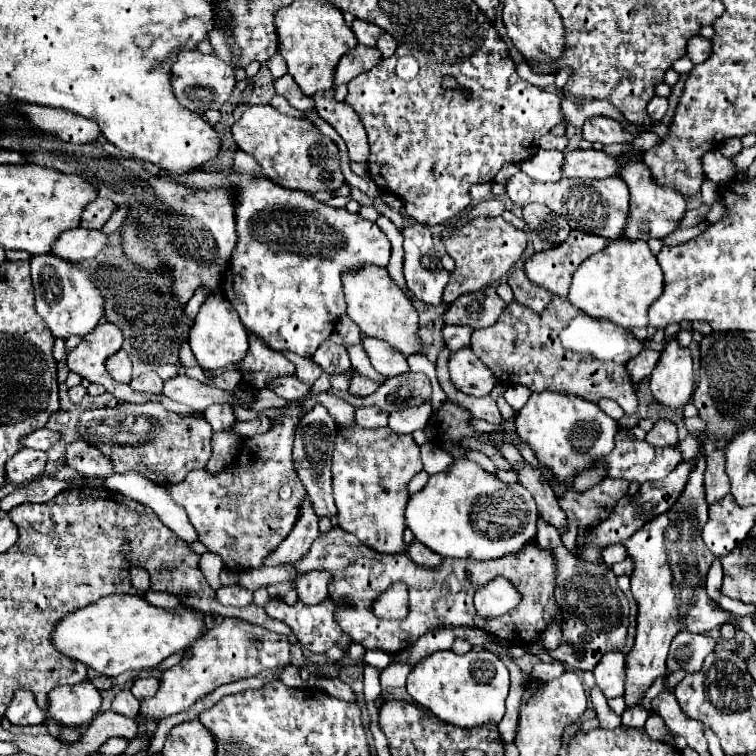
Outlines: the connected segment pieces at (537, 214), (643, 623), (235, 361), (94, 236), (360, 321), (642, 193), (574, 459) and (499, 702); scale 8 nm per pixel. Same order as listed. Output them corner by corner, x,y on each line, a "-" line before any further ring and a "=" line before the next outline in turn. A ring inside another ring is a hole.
530,203
528,207
524,207
522,217
534,237
532,243
536,251
564,243
570,233
570,225
560,215
552,215
552,211
548,211
548,207
544,207
542,203
=
704,455
696,457
696,465
690,471
688,483
676,501
676,507
664,515
648,521
640,531
624,541
628,555
634,561
632,595
638,601
638,631
632,651
626,655
626,705
634,705
644,697
644,691
658,675
666,673
666,655
672,639
680,631
708,633
724,623
730,623
734,615
718,607
706,593
706,575
716,559
700,539
700,531
708,521
708,503
704,497
=
220,293
210,295
200,307
190,331
190,347
202,371
224,371
232,365
240,365
240,359
248,353
248,331
240,323
236,309
=
84,227
64,231
64,235
58,237
58,241
52,247
52,253
70,259
70,261
82,261
92,259
100,251
104,251
108,245
108,235
102,231
90,231
=
364,263
364,267
356,267
356,271
344,271
342,275
344,299
346,299
346,315
360,327
360,331
368,337
378,337
388,341
406,357
420,351
418,347
418,313
404,291
392,281
386,267
376,267
374,263
=
630,149
626,153
626,157
628,157
628,163
624,163
620,167
620,177
628,183
628,189
630,189
630,209
632,211
630,211
630,219
628,219
624,237
630,239
630,241
636,241
636,239
646,239
648,241
650,237
664,239
666,235
678,231
680,229
680,219
686,213
684,197
678,191
668,189
668,187
658,187
652,181
650,169
640,159
640,151
=
552,391
532,393
524,409
516,415
516,431
530,445
540,467
550,469
560,491
572,489
578,473
586,471
594,461
612,453
618,423
610,419
596,403
574,395
560,395
=
436,651
416,663
410,671
406,689
412,699
438,719
456,727
478,727
486,723
500,723
504,717
504,701
510,689
510,675
506,665
488,651
456,655
454,651

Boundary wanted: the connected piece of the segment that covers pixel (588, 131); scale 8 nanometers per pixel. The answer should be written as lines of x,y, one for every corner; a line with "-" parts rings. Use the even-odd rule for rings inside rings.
596,115
590,117
584,125
582,125
582,137
586,141
598,141
602,145
610,145
610,143
628,143
634,139
634,135
630,135
628,131
624,131
620,127
618,121
606,117
606,115

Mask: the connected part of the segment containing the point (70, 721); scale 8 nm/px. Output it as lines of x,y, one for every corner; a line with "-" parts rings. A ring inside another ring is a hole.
90,681
56,687
54,691
50,691
48,699
50,713
46,721
54,721
60,725
64,723
70,727
92,721
102,707
102,695

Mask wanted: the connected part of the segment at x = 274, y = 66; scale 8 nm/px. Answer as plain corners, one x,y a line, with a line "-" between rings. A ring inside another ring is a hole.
274,55
272,59
268,59
266,65
272,71
272,77
282,77
282,75
288,73
288,67
284,63
284,57
280,57
280,55

